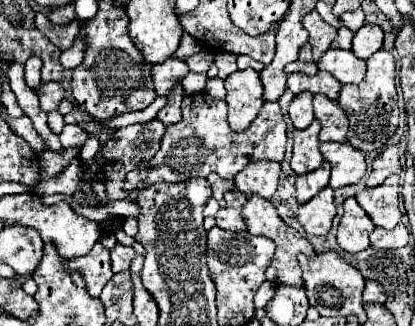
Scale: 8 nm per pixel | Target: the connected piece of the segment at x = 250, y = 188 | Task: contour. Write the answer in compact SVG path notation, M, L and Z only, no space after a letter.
M254 161L234 177L234 183L236 189L242 191L246 197L260 195L264 199L272 199L272 195L276 193L278 177L280 177L280 163Z

